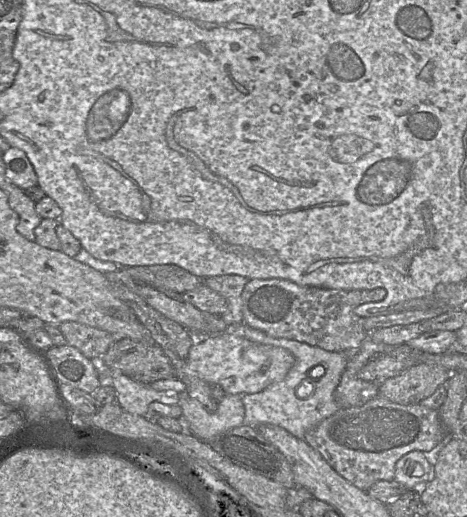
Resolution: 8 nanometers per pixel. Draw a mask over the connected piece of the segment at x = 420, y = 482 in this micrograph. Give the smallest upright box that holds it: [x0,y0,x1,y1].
[394,451,433,495]

